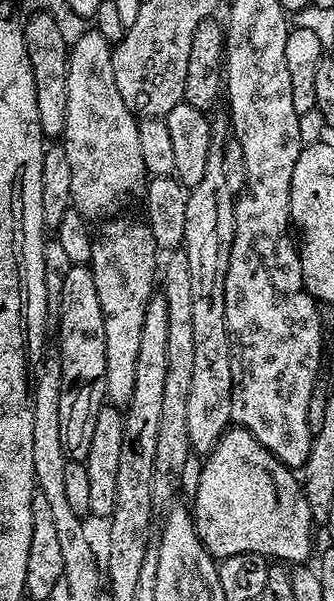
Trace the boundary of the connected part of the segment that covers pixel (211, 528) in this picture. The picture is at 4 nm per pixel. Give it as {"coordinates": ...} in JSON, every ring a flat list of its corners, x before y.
{"coordinates":[[234,425,226,430,205,456,199,489,192,500,194,524,208,553,218,561,236,553,256,553,286,565,305,564,309,560,306,558,314,551,315,522,299,476,294,475,297,474,282,464,267,447,260,445,248,429]]}

